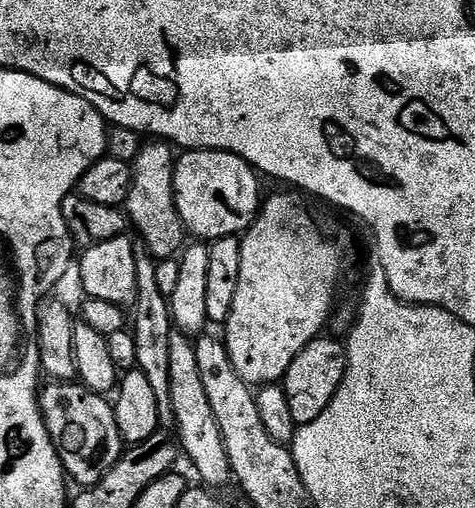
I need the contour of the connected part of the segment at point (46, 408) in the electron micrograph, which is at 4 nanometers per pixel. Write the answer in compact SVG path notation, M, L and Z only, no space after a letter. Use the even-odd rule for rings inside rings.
M49 382L46 385L39 394L41 413L49 437L57 448L62 466L65 467L65 475L72 483L74 480L75 483L81 484L77 486L82 489L92 488L117 465L125 444L117 426L114 405L104 395L92 392L77 382Z

